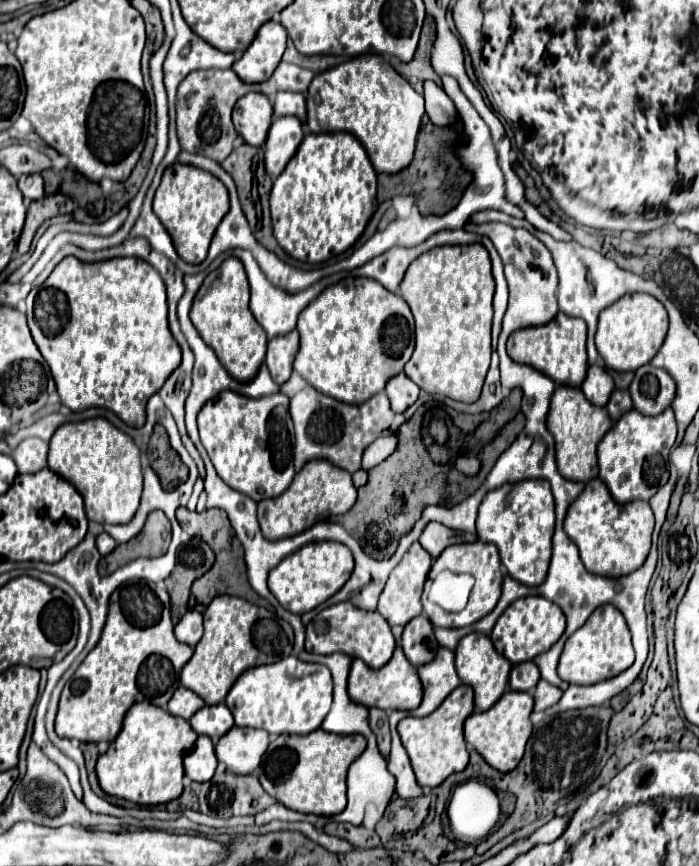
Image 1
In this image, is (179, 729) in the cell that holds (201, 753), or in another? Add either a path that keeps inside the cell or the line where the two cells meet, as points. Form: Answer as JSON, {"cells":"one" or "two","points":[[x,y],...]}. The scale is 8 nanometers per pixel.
{"cells":"two","points":[[185,779],[184,756],[189,751],[191,751],[191,747],[195,746],[195,741],[197,741],[198,736]]}

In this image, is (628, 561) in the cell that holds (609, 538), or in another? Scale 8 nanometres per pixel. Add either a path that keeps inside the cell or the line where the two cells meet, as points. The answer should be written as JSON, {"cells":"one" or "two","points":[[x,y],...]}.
{"cells":"one","points":[[616,552]]}

